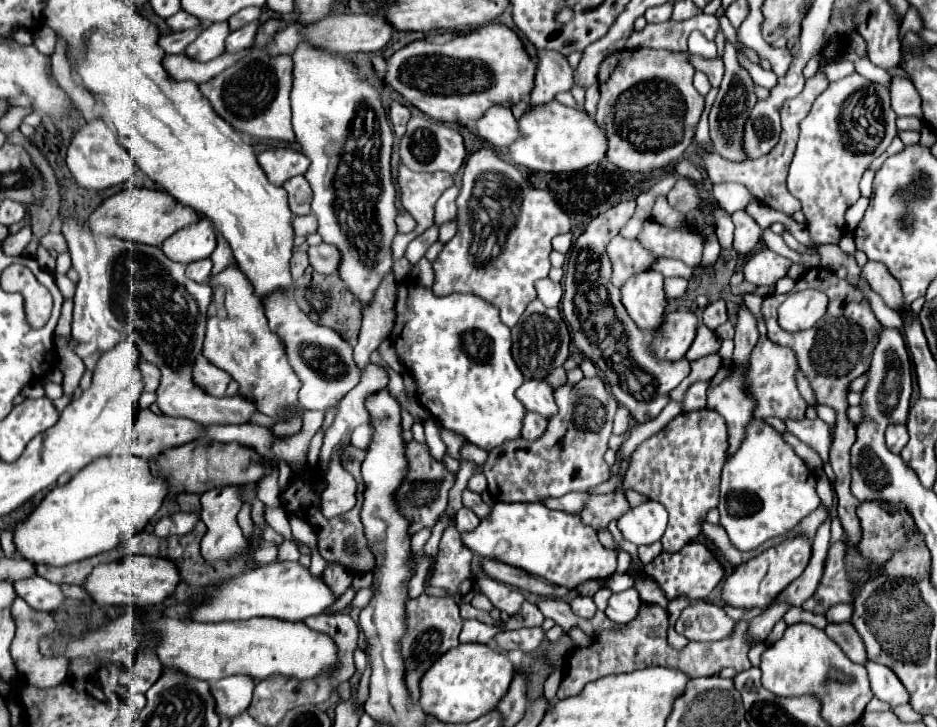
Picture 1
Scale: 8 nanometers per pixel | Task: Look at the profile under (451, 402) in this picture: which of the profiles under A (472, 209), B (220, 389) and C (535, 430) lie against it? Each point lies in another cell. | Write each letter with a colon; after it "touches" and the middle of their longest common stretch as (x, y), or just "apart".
A: touches (475, 296)
B: apart
C: touches (521, 423)

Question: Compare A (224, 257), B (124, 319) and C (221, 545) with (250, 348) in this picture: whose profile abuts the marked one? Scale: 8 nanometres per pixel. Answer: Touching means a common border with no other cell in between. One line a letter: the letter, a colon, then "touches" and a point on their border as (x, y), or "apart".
A: touches (222, 270)
B: touches (206, 316)
C: apart

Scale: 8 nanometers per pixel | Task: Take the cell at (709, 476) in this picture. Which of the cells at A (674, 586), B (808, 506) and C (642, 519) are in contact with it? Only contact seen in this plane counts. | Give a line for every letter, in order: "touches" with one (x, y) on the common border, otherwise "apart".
A: touches (680, 548)
B: touches (719, 484)
C: touches (667, 514)

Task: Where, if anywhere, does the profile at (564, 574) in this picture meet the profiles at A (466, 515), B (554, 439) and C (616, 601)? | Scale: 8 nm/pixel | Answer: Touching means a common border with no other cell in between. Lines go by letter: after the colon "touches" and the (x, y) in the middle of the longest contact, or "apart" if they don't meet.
A: touches (472, 530)
B: touches (519, 501)
C: apart

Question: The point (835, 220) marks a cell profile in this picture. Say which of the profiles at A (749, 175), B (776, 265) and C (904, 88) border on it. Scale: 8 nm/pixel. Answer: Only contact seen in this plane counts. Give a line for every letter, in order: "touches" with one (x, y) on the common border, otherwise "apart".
A: touches (795, 151)
B: apart
C: touches (890, 103)

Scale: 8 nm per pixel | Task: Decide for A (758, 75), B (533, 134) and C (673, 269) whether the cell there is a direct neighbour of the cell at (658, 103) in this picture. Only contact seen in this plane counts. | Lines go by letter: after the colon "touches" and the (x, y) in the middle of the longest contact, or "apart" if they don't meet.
A: apart
B: touches (606, 133)
C: apart

